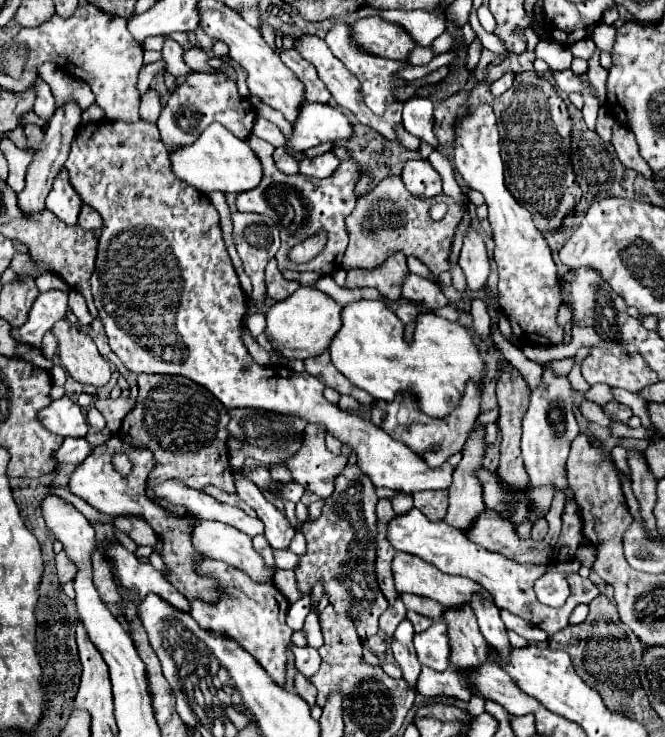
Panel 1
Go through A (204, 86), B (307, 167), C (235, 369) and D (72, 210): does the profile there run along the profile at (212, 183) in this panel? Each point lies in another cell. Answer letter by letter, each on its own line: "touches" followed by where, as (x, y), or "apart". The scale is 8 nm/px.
A: touches (206, 128)
B: apart
C: touches (179, 178)
D: apart

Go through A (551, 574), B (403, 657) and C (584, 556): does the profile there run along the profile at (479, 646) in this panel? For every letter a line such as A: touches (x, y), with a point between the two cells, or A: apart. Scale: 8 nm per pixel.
A: apart
B: apart
C: apart

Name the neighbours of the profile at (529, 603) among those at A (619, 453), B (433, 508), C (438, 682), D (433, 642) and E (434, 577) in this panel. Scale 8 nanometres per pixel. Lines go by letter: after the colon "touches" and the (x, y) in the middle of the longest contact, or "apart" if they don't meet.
A: apart
B: touches (425, 515)
C: apart
D: apart
E: touches (446, 572)

